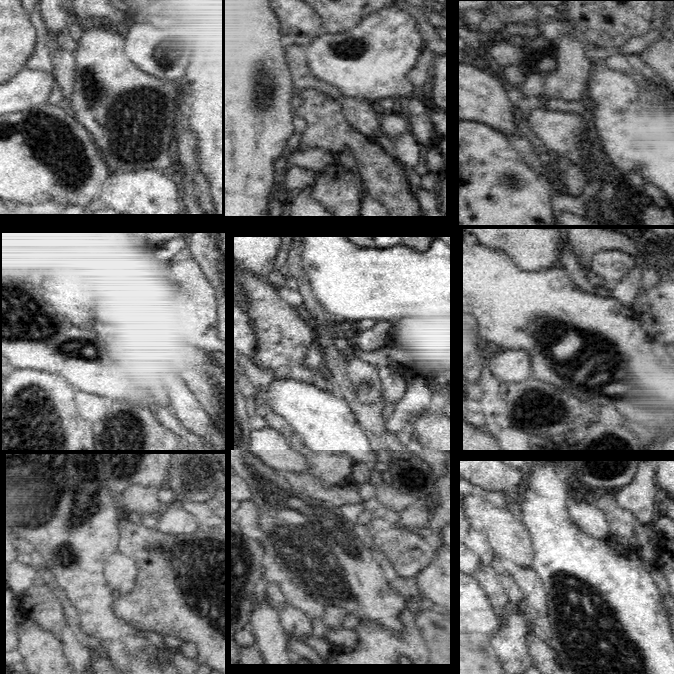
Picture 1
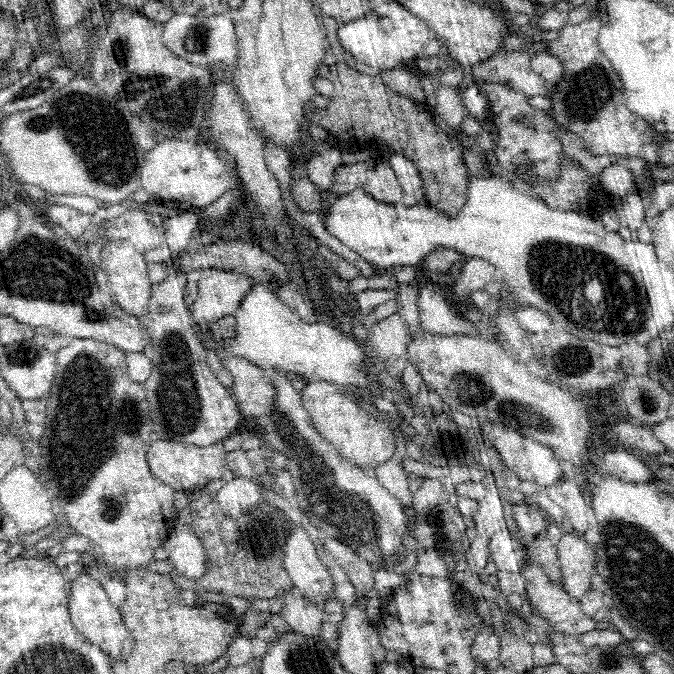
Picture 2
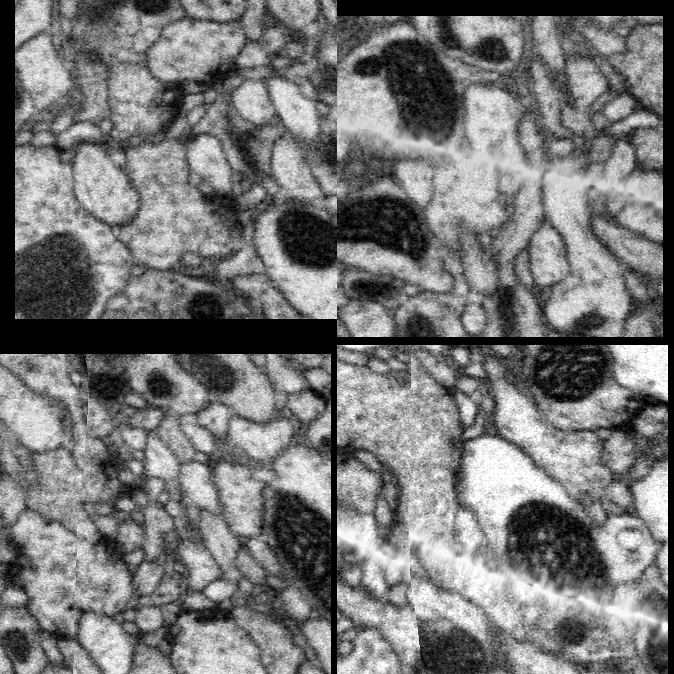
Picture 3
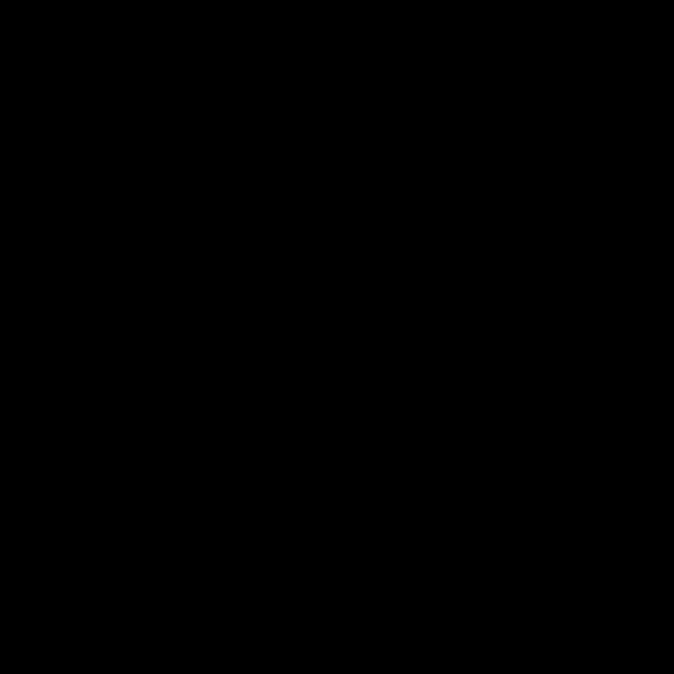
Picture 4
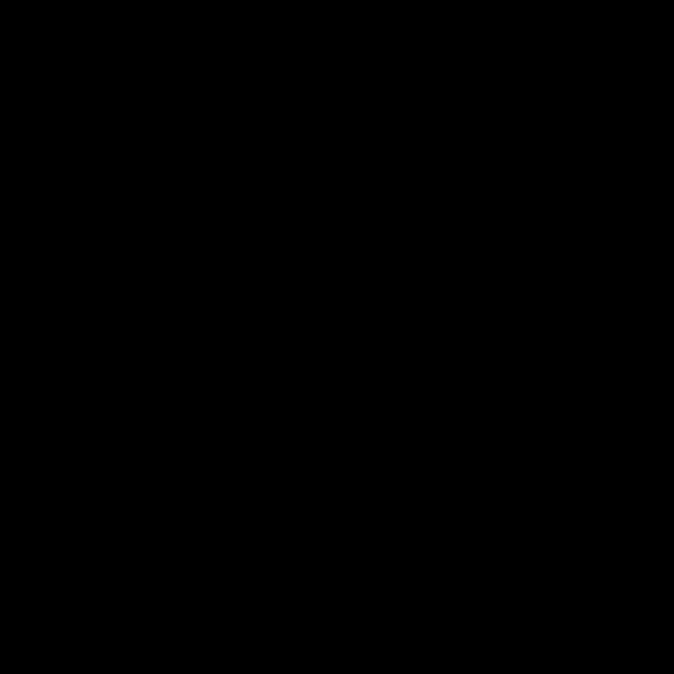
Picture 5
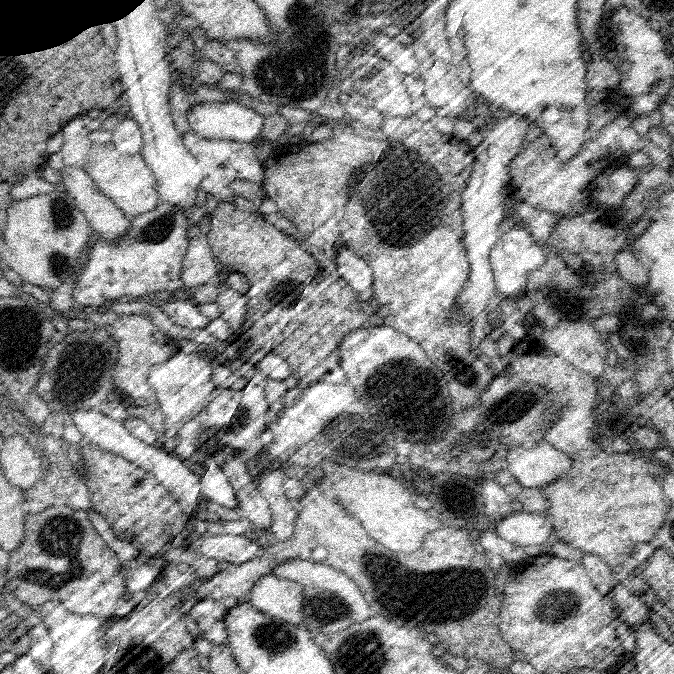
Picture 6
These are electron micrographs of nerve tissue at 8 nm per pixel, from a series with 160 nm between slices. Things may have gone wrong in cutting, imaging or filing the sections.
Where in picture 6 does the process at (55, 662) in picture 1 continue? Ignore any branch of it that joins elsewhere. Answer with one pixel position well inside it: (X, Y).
(77, 656)

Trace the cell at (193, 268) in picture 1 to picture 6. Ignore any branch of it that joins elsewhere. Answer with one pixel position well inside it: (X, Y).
(183, 385)

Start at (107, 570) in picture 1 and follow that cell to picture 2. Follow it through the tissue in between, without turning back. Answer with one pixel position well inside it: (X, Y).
(187, 555)

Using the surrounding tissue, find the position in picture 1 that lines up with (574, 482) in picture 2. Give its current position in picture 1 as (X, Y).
(529, 541)

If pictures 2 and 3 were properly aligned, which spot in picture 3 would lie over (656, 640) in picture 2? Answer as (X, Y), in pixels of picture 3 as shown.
(305, 590)

